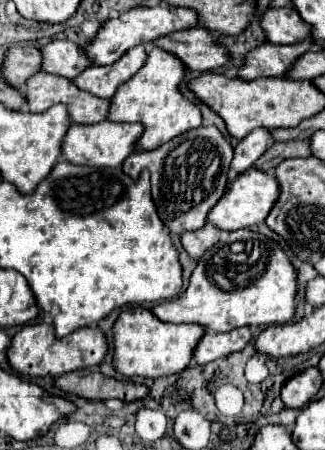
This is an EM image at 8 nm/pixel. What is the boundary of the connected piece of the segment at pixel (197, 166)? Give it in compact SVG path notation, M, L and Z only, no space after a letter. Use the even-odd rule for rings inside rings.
M196 127L154 151L138 151L128 155L122 163L122 171L130 177L138 177L142 169L150 171L152 201L156 211L172 233L182 235L184 231L196 231L206 225L208 211L216 205L226 189L226 173L230 169L232 153L232 145L216 127Z

